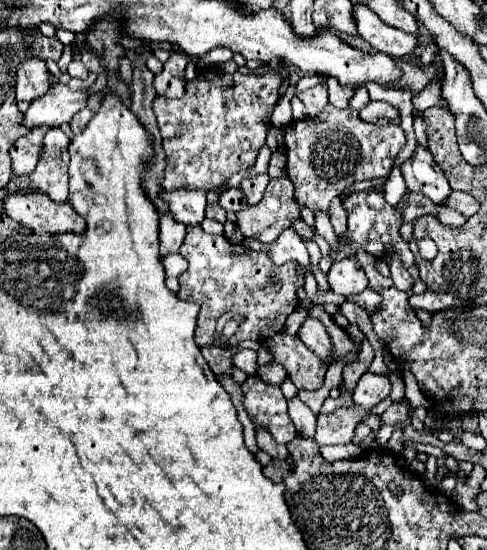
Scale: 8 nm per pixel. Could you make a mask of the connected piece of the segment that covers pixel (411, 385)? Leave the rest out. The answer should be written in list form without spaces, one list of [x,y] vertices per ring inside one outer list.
[[[403,369],[402,375],[405,383],[405,397],[409,400],[412,407],[423,406],[430,410],[431,402],[426,400],[424,395],[421,393],[419,385],[411,372]]]

